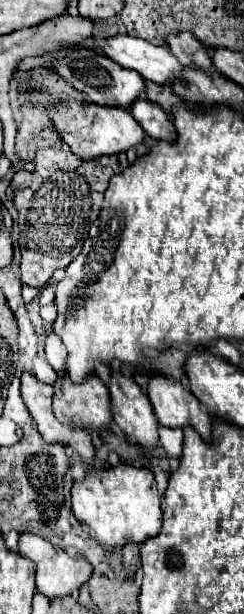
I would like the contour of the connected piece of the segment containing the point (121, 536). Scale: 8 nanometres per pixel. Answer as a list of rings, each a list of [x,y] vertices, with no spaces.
[[[133,462],[93,470],[81,482],[73,484],[73,512],[79,522],[93,528],[97,542],[107,546],[123,546],[125,542],[143,542],[161,528],[161,496],[157,492],[155,474]]]

